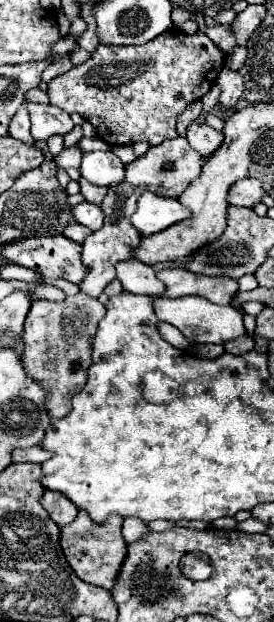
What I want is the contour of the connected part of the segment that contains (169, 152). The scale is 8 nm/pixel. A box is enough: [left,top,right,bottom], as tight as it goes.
[81,137,203,297]

